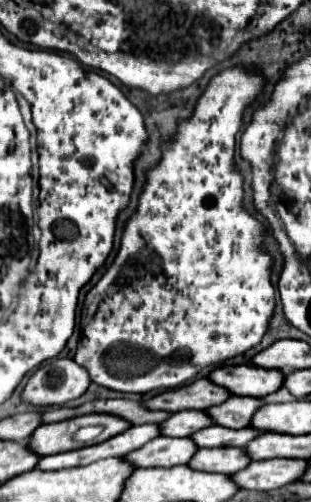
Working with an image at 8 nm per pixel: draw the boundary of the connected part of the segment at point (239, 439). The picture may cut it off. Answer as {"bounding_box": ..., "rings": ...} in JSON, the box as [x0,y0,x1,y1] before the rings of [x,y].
{"bounding_box":[193,426,263,448],"rings":[[[207,426],[205,430],[197,430],[193,434],[193,442],[197,442],[199,448],[219,448],[219,446],[237,446],[243,448],[247,442],[251,442],[255,436],[263,432],[257,432],[253,428],[241,428],[241,430],[229,430],[223,426]]]}

